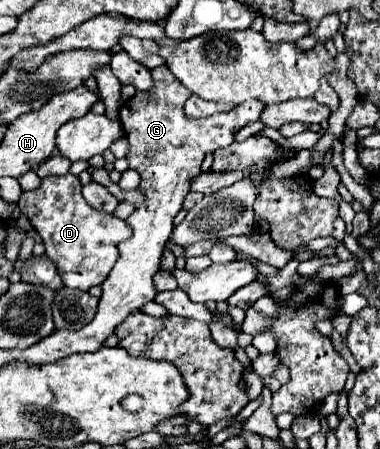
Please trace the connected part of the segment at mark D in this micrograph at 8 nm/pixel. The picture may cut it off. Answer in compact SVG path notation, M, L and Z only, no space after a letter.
M73 174L43 178L37 190L21 194L19 208L43 238L47 256L55 262L63 284L69 288L89 290L91 286L103 284L111 266L115 266L119 254L117 244L131 236L131 228L125 220L87 206L81 196L81 182Z

